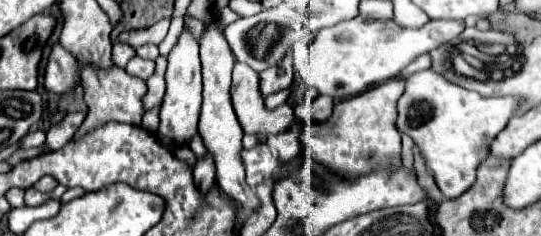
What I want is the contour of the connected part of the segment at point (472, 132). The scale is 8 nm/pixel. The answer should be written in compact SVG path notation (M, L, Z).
M428 68L406 80L406 92L398 100L398 130L416 142L444 198L458 198L474 184L476 168L490 154L490 142L518 110L520 98L516 96L484 98L478 92L448 82Z

